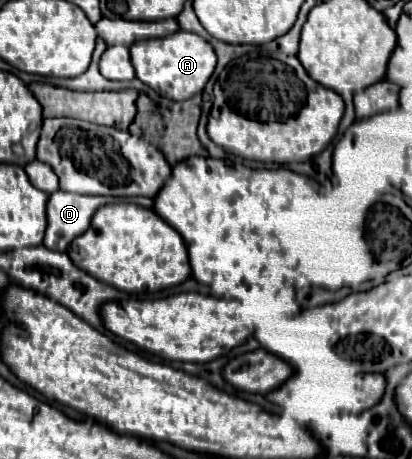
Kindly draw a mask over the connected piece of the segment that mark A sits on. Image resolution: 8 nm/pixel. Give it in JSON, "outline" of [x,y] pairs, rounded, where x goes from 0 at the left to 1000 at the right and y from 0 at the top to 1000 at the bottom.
{"outline":[[[451,65],[320,96],[316,131],[330,153],[330,170],[413,218],[456,218],[471,205],[485,205],[524,148],[524,118],[515,100],[481,74]]]}

